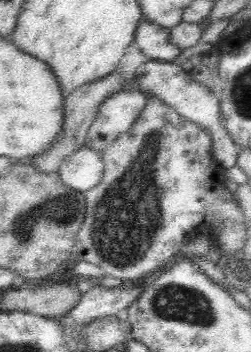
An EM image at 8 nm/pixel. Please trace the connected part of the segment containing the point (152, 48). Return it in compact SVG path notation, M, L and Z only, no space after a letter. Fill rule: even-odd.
M145 18L137 25L134 41L150 60L175 61L181 52L170 41L168 29Z

